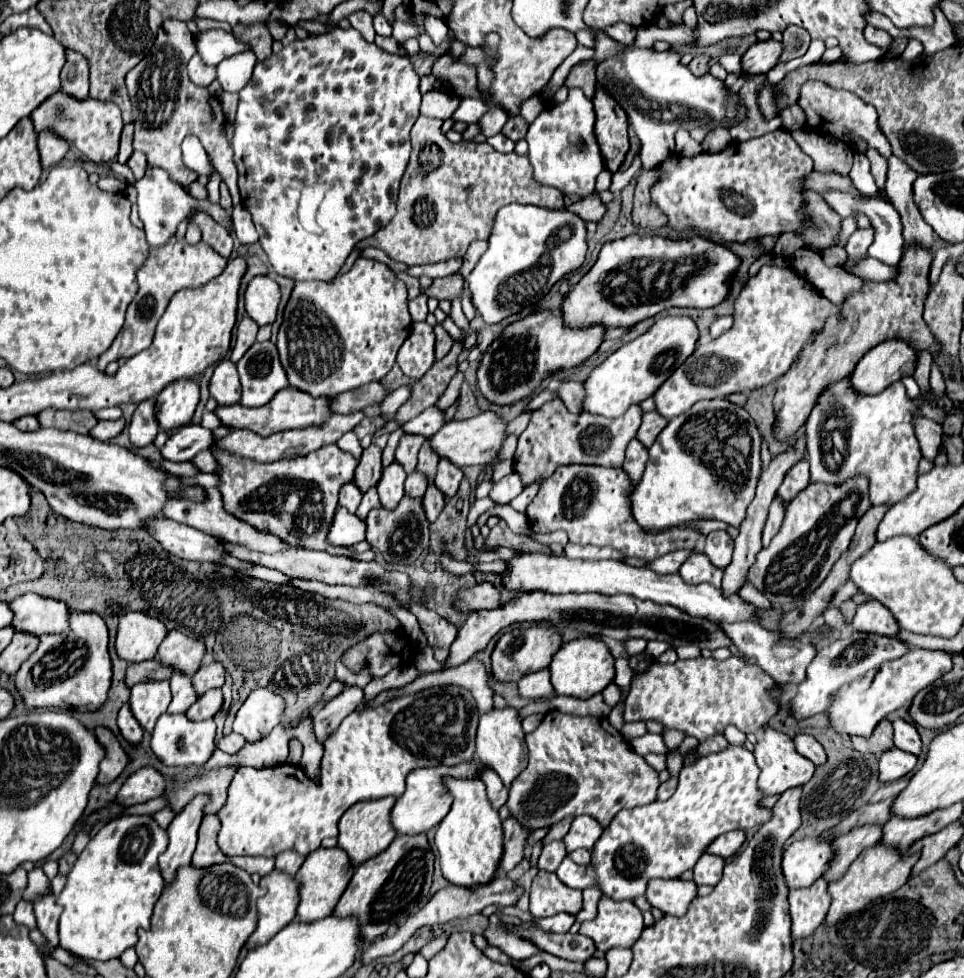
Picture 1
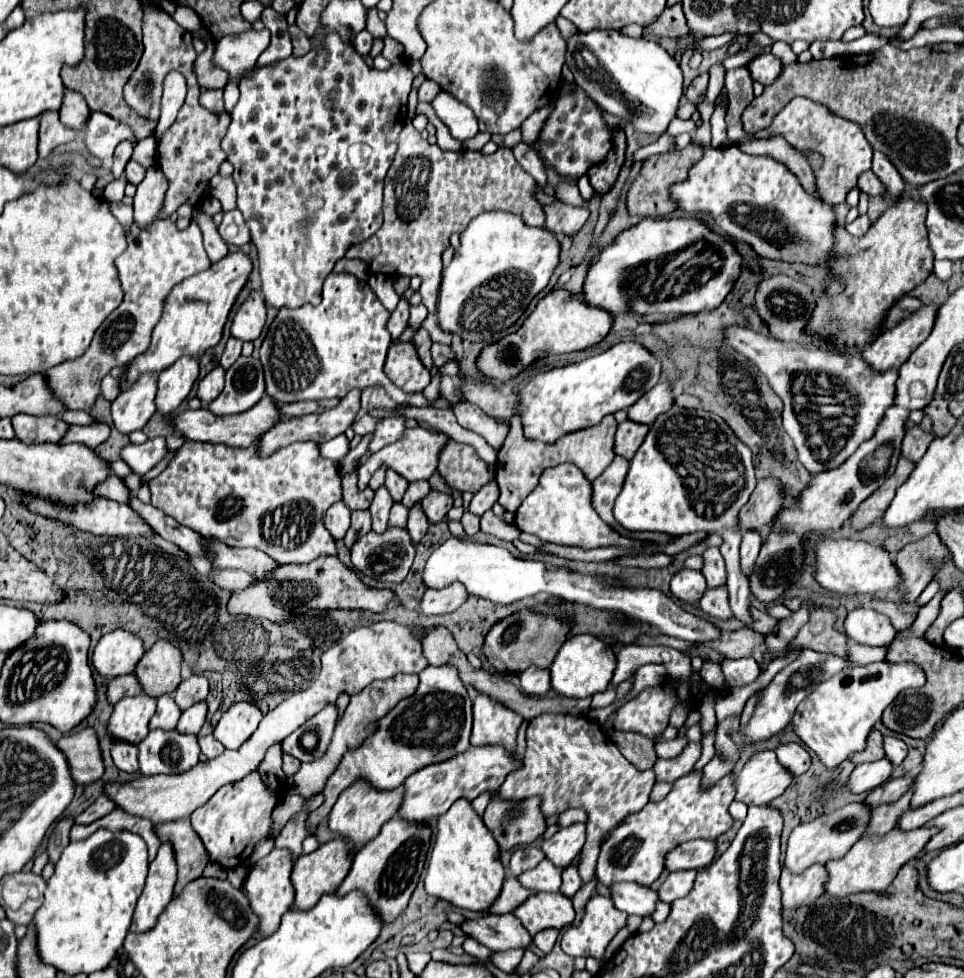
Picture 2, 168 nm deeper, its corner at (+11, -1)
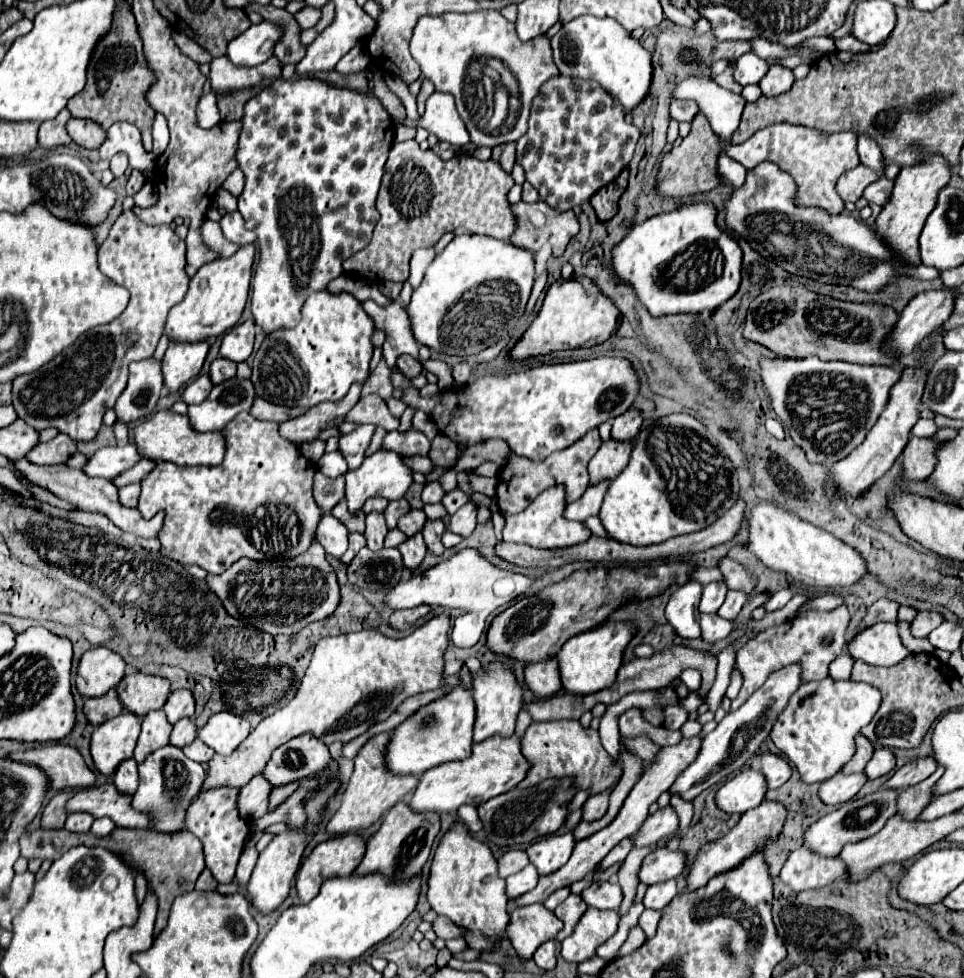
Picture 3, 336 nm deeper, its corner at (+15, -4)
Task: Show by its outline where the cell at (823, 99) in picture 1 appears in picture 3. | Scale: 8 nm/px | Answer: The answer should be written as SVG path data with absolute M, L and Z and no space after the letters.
M780 122L780 124L772 124L768 128L758 130L752 138L748 138L742 144L728 146L726 154L738 160L746 170L754 168L756 164L764 160L778 164L798 184L796 202L800 206L818 206L830 214L840 214L844 210L844 200L836 192L836 182L844 172L860 164L858 152L856 152L856 140L858 140L856 132L826 134L802 124Z

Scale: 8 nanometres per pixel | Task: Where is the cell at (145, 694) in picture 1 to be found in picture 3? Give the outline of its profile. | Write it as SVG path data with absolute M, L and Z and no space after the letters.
M122 712L94 730L90 752L96 768L102 774L106 776L114 774L122 760L132 758L140 734L140 724L142 724L140 716L132 712Z

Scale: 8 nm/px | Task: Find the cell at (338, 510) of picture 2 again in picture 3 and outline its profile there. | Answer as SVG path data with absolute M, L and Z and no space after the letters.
M328 512L318 524L316 540L324 546L328 554L340 558L348 548L348 528Z

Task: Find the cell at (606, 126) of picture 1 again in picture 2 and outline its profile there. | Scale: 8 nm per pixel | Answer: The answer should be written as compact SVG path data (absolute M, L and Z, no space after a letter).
M616 129L616 133L614 133L614 147L612 147L608 159L602 165L594 165L588 171L590 185L594 187L594 191L598 195L606 195L612 189L612 185L616 183L618 173L620 173L620 167L624 163L624 151L626 151L624 131Z

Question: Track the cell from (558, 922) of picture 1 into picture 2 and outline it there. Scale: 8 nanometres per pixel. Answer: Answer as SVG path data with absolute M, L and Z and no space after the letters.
M544 929L542 933L538 933L538 935L534 937L534 945L536 945L544 955L548 955L548 953L552 951L556 939L558 939L558 931L556 931L556 929Z

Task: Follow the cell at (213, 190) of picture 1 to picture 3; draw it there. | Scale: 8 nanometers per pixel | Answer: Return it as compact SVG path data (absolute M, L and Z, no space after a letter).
M122 212L116 218L108 238L100 246L98 262L100 262L100 270L110 280L114 280L116 284L124 286L130 292L128 308L112 322L84 332L84 336L80 336L80 340L72 344L72 348L64 350L52 362L44 364L44 368L40 368L38 372L18 376L12 382L12 388L14 388L12 406L16 408L18 418L22 418L26 424L30 424L36 430L54 426L60 432L72 436L76 442L92 440L96 436L98 428L102 426L102 416L106 408L114 406L116 398L124 390L124 384L128 382L128 364L134 360L146 360L154 354L156 344L162 336L166 316L170 308L184 298L188 290L188 282L190 282L190 276L186 274L186 242L176 236L172 226L168 224L148 226L140 222L132 212Z

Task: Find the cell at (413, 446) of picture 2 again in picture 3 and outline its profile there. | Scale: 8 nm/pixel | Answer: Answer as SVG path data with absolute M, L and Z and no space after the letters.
M376 450L372 456L364 460L364 464L358 470L350 470L346 474L346 500L350 512L356 512L364 506L364 502L370 496L384 496L386 500L400 500L408 488L414 482L414 470L406 464L406 456L394 452L394 450Z

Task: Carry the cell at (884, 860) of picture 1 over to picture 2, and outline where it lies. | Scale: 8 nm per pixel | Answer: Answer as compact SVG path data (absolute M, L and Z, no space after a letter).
M920 827L914 831L892 829L892 833L886 833L884 837L864 837L856 841L844 857L826 863L826 869L830 873L830 881L826 883L826 893L832 897L846 897L862 891L880 893L890 885L898 869L924 849L924 845L930 841L930 837L936 831L938 831L936 827Z

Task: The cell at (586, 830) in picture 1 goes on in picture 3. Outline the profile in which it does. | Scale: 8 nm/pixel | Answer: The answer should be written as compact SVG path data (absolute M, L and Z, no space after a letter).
M564 832L564 834L550 834L540 838L538 842L528 846L528 856L530 862L538 868L540 876L544 874L552 874L558 868L562 868L574 848L574 834L572 832Z

